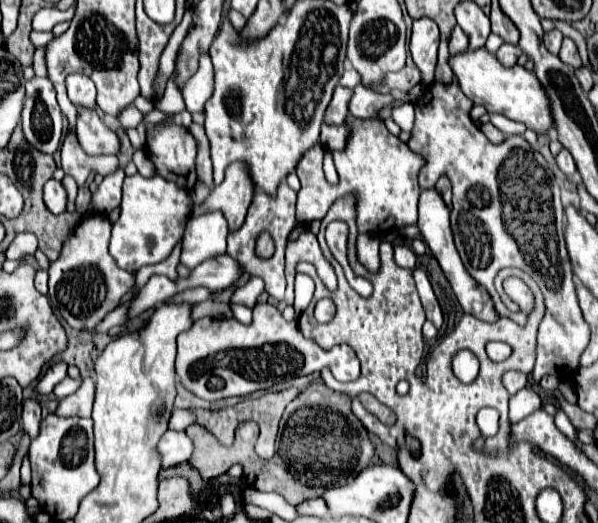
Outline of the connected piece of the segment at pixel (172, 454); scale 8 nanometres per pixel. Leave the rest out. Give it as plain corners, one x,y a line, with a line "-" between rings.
166,430
164,436
160,438
160,444
156,446
160,458
162,458
162,468
170,468
176,464
182,464
190,458
192,454
192,442
186,436
186,432
174,432

